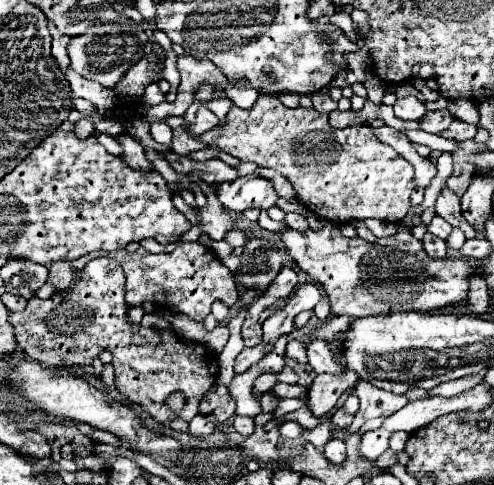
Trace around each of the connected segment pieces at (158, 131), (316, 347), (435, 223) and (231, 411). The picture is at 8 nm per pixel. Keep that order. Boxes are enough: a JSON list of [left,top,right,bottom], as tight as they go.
[[150,122,172,148],[308,339,346,375],[428,217,452,239],[200,383,236,423]]

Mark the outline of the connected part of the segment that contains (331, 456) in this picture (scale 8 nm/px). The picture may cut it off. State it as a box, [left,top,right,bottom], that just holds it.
[324,439,346,465]

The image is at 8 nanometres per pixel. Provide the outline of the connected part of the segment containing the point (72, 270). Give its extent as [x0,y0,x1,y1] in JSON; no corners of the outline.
[48,253,94,291]

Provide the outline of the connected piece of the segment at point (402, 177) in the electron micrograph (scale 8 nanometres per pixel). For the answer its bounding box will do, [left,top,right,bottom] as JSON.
[202,95,415,223]

